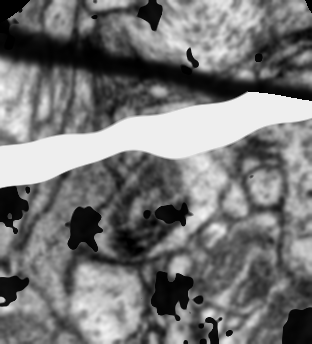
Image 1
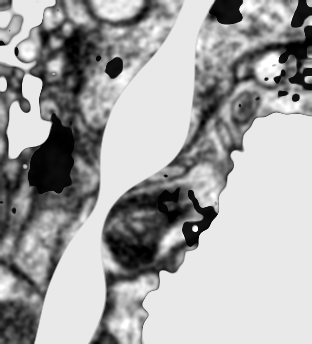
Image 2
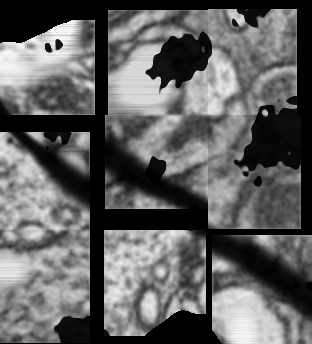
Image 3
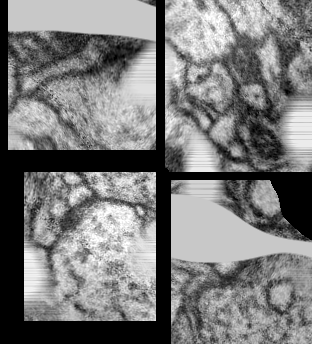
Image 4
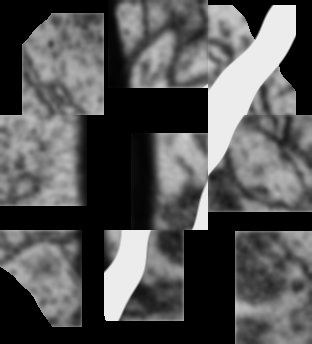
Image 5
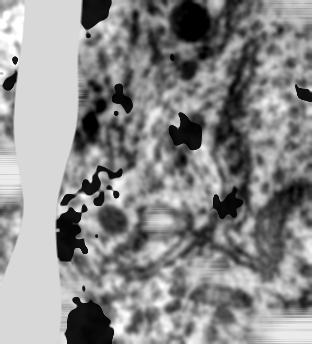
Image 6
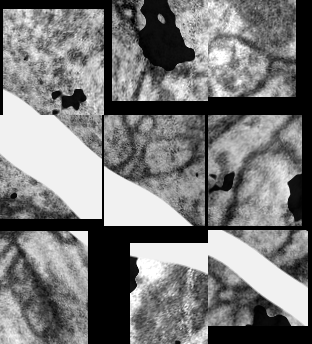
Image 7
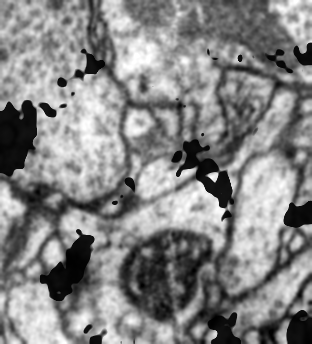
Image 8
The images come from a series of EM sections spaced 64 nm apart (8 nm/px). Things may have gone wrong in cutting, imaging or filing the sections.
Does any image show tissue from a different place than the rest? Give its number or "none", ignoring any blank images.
6

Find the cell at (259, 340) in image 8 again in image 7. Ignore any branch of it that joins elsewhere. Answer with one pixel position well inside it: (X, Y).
(244, 317)

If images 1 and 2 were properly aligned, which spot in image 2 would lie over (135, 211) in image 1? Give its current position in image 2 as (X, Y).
(128, 208)

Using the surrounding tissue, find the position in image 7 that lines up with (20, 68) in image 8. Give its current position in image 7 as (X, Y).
(24, 67)

